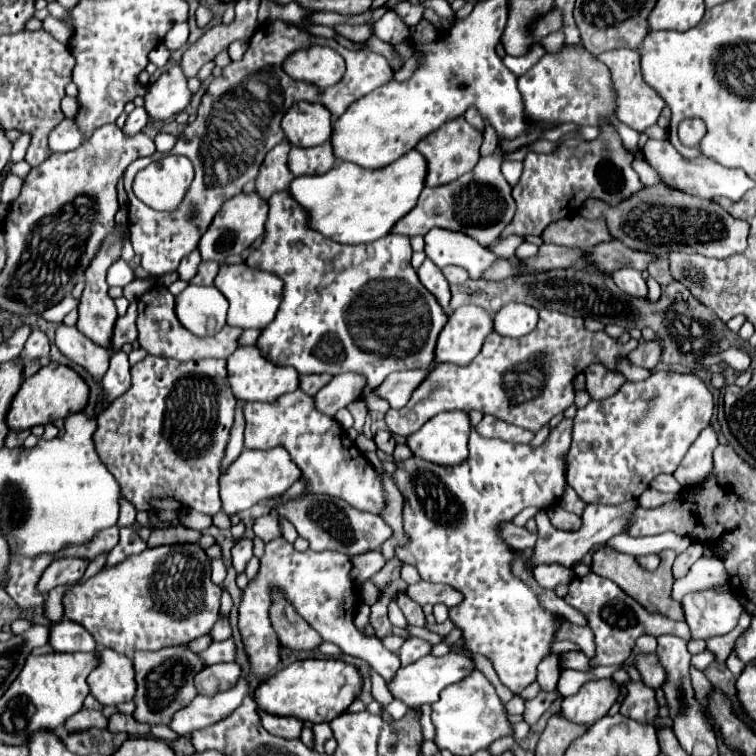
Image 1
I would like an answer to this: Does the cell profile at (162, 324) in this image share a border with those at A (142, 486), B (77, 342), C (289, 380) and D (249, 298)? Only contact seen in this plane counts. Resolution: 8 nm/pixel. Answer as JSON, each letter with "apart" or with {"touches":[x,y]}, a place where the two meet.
{"A":{"touches":[185,360]},"B":"apart","C":{"touches":[230,353]},"D":{"touches":[233,326]}}

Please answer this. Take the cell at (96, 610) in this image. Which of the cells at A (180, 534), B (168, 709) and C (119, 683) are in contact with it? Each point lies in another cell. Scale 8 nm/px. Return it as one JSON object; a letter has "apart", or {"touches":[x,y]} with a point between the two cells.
{"A":{"touches":[171,545]},"B":{"touches":[158,649]},"C":{"touches":[115,651]}}

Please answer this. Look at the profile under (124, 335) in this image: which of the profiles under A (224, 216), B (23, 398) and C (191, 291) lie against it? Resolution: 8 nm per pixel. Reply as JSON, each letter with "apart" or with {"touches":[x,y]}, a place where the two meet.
{"A":"apart","B":"apart","C":"apart"}

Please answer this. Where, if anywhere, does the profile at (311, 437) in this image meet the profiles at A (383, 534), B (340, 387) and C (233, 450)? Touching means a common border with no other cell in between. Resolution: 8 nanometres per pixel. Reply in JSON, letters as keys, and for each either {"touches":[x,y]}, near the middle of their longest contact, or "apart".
{"A":{"touches":[343,501]},"B":{"touches":[319,410]},"C":{"touches":[245,424]}}

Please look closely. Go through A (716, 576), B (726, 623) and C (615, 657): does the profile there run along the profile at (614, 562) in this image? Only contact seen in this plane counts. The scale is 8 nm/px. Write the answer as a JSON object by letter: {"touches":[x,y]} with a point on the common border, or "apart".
{"A":{"touches":[671,592]},"B":{"touches":[682,609]},"C":{"touches":[635,598]}}

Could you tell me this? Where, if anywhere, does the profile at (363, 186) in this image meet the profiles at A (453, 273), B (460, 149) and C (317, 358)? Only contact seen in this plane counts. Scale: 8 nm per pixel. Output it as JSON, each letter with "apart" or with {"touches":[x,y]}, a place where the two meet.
{"A":"apart","B":{"touches":[426,165]},"C":{"touches":[322,234]}}

